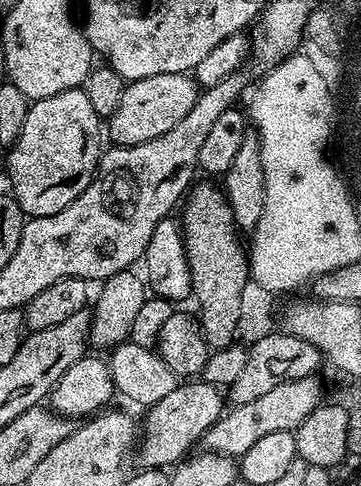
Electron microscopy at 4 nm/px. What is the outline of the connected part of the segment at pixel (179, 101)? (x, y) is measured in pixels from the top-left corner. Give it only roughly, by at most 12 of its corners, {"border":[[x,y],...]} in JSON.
{"border":[[192,75],[130,80],[107,117],[119,148],[179,126],[195,106]]}

